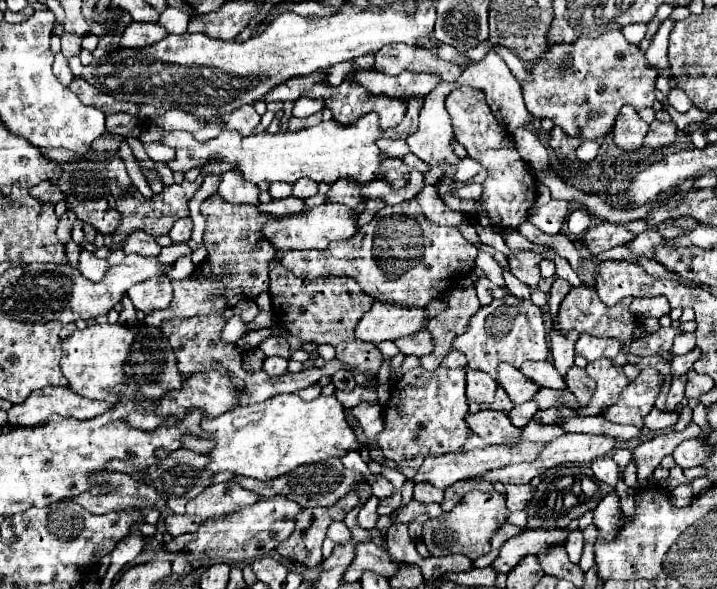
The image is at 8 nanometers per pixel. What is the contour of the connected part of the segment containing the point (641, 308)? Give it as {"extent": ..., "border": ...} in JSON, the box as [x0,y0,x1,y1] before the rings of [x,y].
{"extent":[632,296,671,318],"border":[[[664,296],[650,297],[650,299],[634,299],[632,301],[634,315],[638,317],[660,318],[669,315],[671,308],[668,300]]]}

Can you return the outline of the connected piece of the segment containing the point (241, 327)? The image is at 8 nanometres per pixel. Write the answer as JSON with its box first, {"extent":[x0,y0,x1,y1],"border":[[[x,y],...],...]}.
{"extent":[222,315,248,343],"border":[[[232,315],[226,321],[226,327],[222,329],[222,339],[228,339],[228,343],[236,343],[240,337],[244,337],[248,333],[248,323],[242,321],[238,315]]]}

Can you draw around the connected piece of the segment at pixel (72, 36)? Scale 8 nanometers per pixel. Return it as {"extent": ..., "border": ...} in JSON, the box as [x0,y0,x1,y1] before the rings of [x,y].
{"extent":[62,33,82,59],"border":[[[64,33],[62,35],[62,53],[64,53],[64,57],[70,59],[70,57],[78,55],[80,49],[82,49],[80,43],[82,43],[80,35],[76,35],[76,33]]]}

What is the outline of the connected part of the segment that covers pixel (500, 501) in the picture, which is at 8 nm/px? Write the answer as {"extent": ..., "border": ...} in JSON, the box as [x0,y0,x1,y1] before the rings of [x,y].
{"extent":[422,491,506,559],"border":[[[470,491],[462,497],[462,501],[450,511],[444,513],[442,519],[428,519],[422,527],[422,541],[426,543],[432,557],[446,557],[452,553],[462,553],[468,559],[478,559],[490,551],[492,533],[506,523],[506,499],[498,491]]]}

